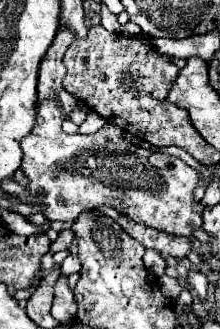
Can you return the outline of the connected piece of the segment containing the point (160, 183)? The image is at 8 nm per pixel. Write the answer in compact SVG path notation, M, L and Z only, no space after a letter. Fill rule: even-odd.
M42 100L36 104L36 124L32 132L22 138L22 172L28 178L28 202L32 206L40 206L46 220L50 222L72 222L78 218L78 214L86 210L94 210L96 206L112 206L120 214L128 216L134 222L148 224L150 228L164 230L168 234L176 236L192 236L194 230L202 228L202 212L204 206L200 202L192 202L192 190L198 186L198 172L190 168L180 158L158 154L144 150L136 144L130 144L122 138L118 126L106 124L96 134L66 134L62 130L66 114L62 110L62 104L58 100ZM44 194L46 198L40 200L38 196Z

